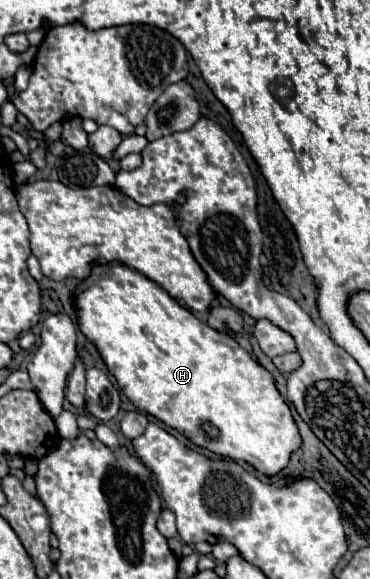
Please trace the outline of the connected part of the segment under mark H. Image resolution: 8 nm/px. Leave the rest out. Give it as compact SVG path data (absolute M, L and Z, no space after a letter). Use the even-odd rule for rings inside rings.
M104 264L104 266L94 266L92 268L92 276L86 278L80 286L78 286L80 294L76 296L76 310L78 310L78 322L80 322L80 330L86 334L86 338L98 348L98 352L102 354L110 374L118 380L122 392L128 396L128 400L140 408L142 412L152 414L154 418L162 420L166 426L178 430L180 434L184 434L190 442L194 442L200 448L206 448L218 456L230 458L230 460L238 460L238 462L246 462L252 468L256 468L258 472L266 474L266 476L276 476L284 470L284 466L288 466L290 462L290 454L294 454L300 446L302 446L302 438L298 432L298 426L290 414L288 404L282 400L272 374L262 368L258 362L252 360L252 356L238 344L234 344L234 340L228 334L222 334L214 328L210 328L206 322L200 322L192 312L188 312L184 306L180 306L176 300L172 300L160 286L156 286L154 282L150 282L146 276L142 276L136 270L130 270L122 264Z

